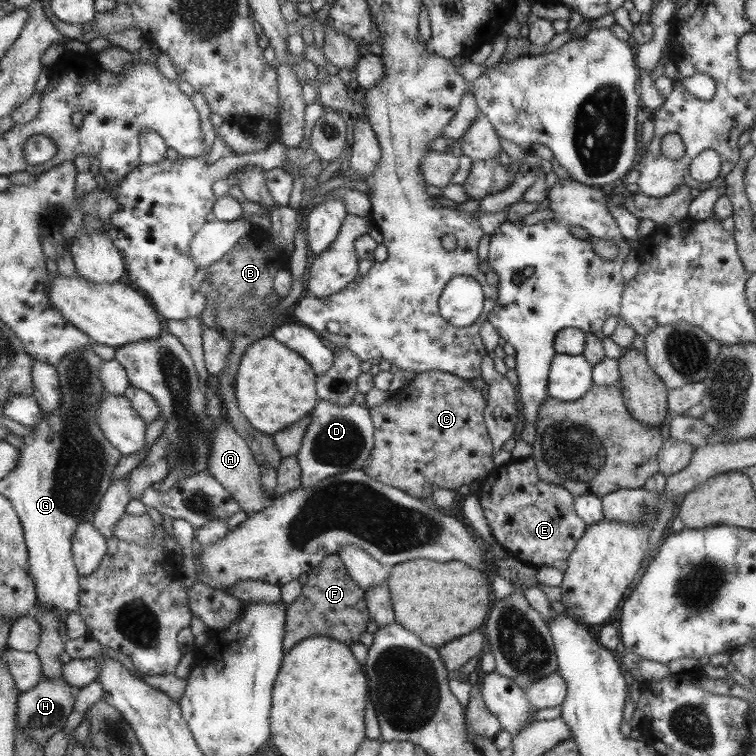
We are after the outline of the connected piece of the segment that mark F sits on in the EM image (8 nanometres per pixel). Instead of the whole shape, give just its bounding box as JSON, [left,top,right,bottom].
[282,554,370,654]

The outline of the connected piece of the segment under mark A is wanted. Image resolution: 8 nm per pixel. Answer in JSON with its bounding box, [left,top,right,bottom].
[207,420,272,513]

